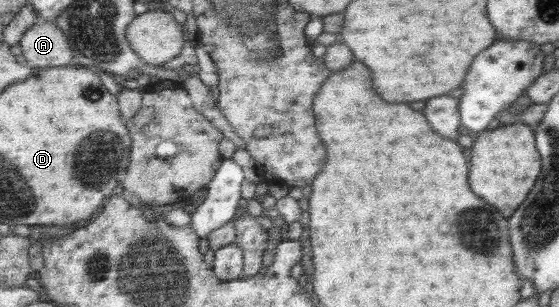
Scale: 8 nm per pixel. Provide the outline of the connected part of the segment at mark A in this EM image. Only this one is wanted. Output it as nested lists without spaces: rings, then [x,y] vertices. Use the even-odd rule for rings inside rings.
[[[37,21],[19,41],[25,63],[33,70],[68,66],[72,59],[72,45],[55,22]]]

